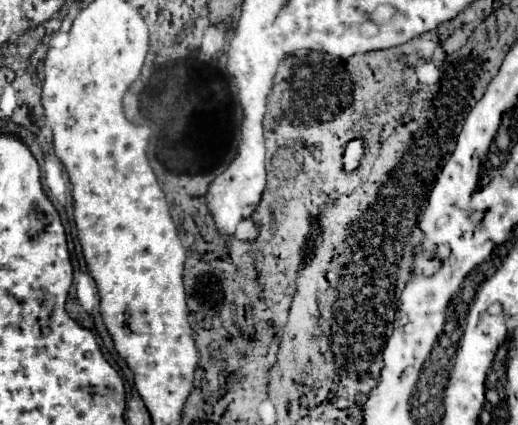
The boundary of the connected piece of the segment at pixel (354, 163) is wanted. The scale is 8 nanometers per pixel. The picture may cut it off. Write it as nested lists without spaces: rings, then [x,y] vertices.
[[[352,138],[346,142],[344,152],[342,152],[342,166],[346,172],[354,172],[360,166],[360,160],[364,156],[364,138]]]

